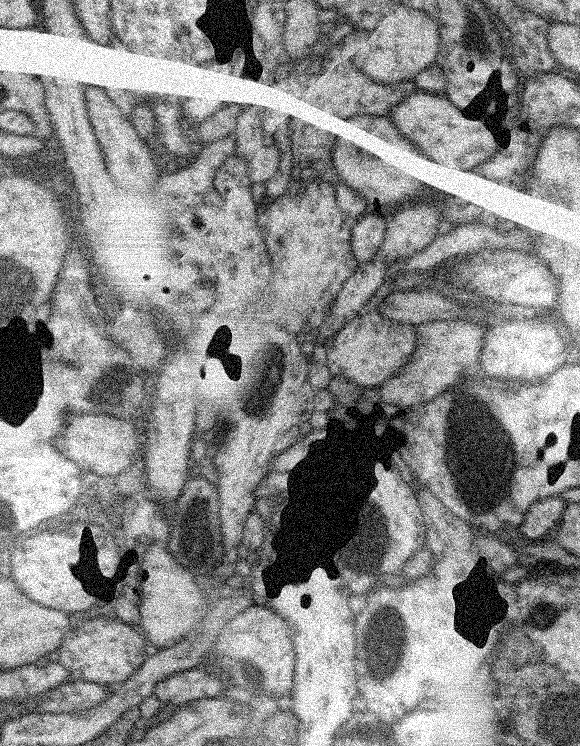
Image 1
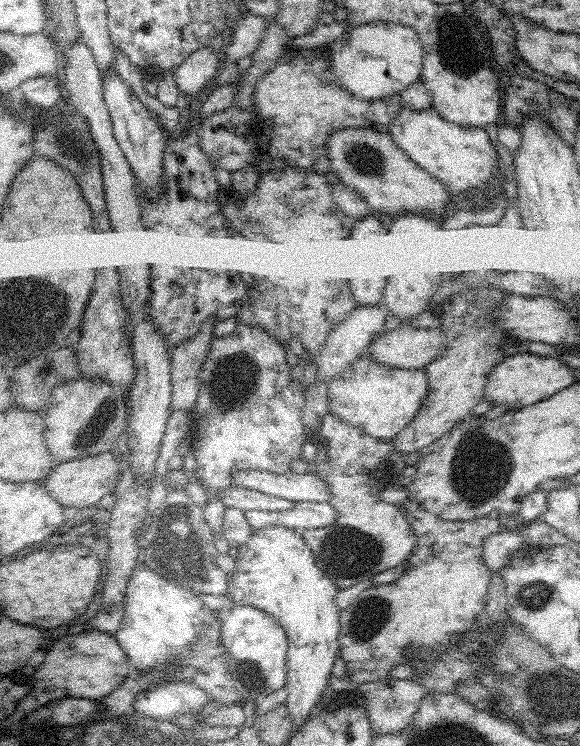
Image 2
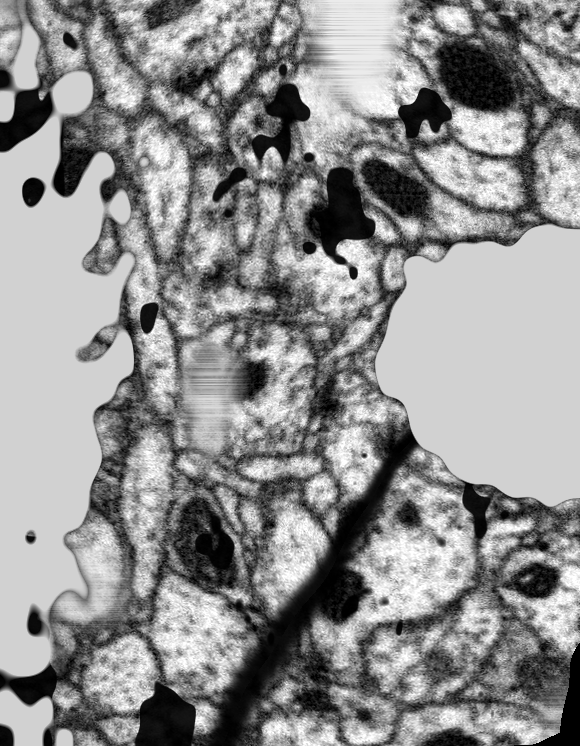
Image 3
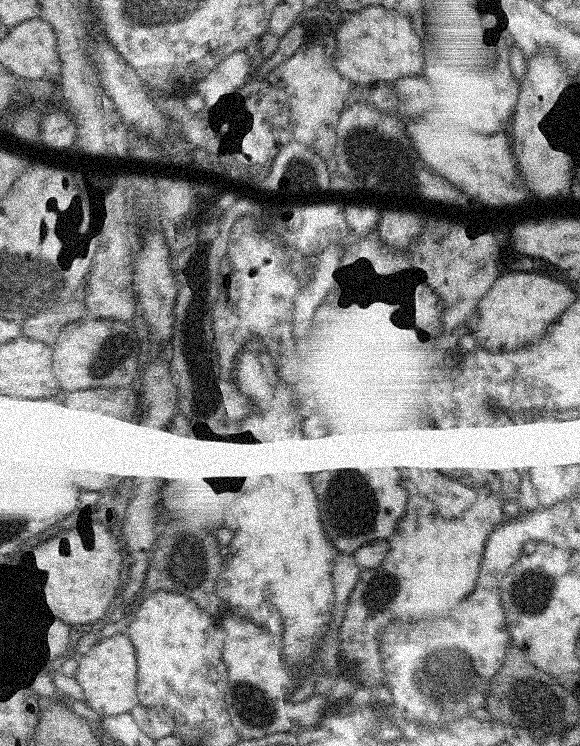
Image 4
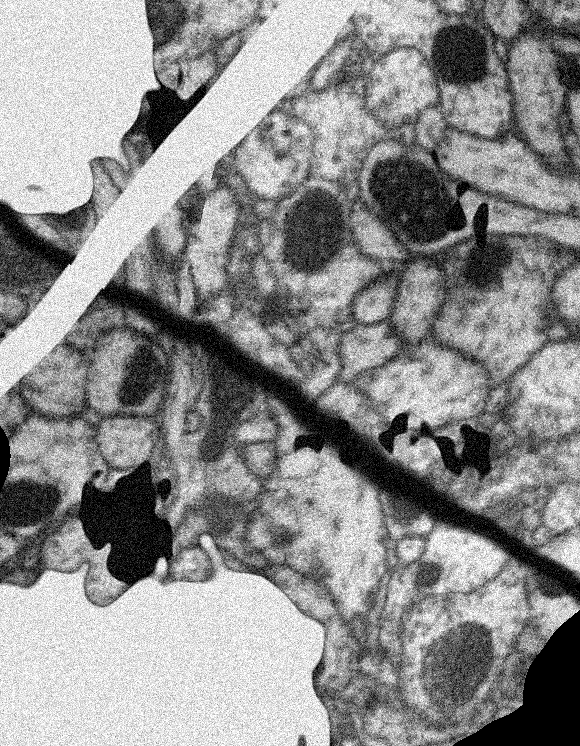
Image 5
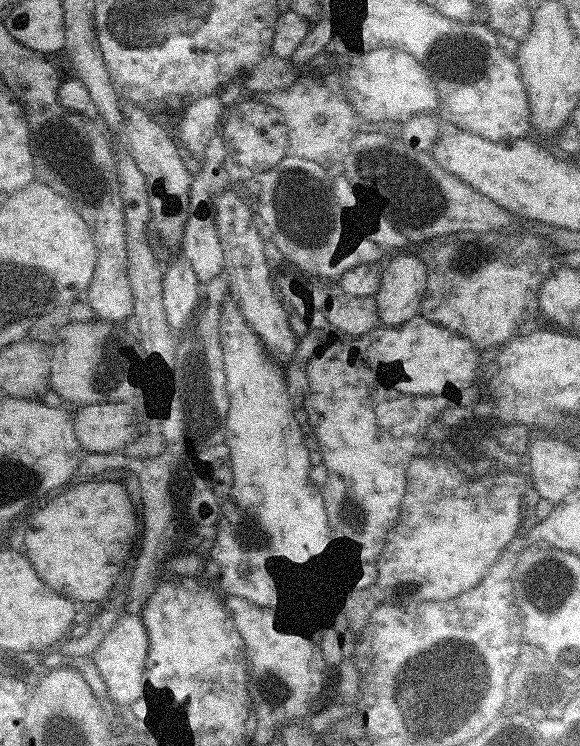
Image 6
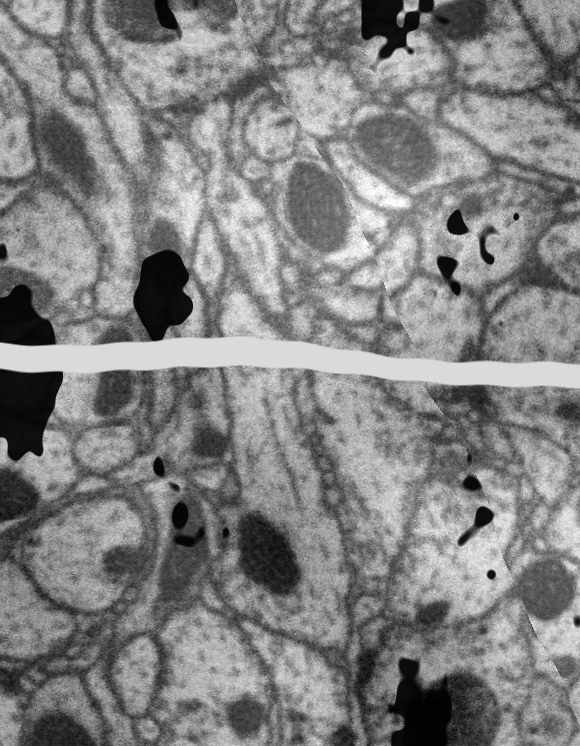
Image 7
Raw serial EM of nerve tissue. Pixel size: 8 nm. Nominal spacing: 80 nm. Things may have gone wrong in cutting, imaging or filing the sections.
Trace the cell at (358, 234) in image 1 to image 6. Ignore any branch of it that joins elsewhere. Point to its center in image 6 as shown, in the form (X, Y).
(366, 280)

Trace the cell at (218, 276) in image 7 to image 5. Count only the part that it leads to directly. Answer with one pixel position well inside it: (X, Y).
(209, 232)

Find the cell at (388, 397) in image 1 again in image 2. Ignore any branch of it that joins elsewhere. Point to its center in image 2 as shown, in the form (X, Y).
(457, 379)

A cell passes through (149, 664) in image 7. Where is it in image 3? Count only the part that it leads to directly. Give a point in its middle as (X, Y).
(124, 680)

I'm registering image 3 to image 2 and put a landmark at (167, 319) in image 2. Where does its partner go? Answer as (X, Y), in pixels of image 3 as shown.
(171, 322)

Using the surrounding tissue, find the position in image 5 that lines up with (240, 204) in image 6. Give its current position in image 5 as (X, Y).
(248, 233)

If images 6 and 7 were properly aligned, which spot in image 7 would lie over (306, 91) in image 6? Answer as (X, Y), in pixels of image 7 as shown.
(308, 65)

